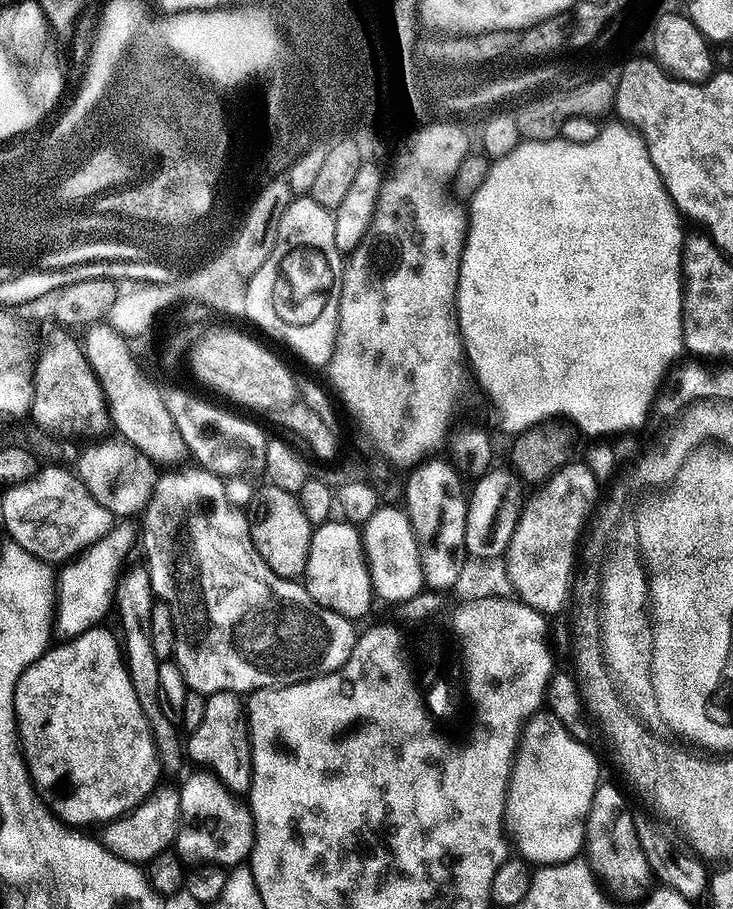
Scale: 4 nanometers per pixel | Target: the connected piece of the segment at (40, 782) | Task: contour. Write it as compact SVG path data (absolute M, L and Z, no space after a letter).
M97 626L86 630L80 636L74 636L60 642L64 644L58 645L59 643L57 643L55 646L49 647L47 652L41 654L22 673L14 690L14 710L16 711L20 738L20 751L24 753L24 765L28 767L28 777L32 780L36 792L40 795L41 800L47 804L52 814L69 826L81 826L80 824L103 826L109 820L116 820L143 804L161 783L162 769L156 753L156 743L152 737L146 714L142 714L142 706L138 706L138 694L134 694L134 682L130 682L130 674L128 673L128 665L124 662L121 641L115 631L113 631L114 633L107 632L106 629L107 627Z

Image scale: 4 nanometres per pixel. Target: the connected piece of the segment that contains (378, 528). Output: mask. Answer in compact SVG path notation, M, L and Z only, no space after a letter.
M381 506L362 526L364 560L368 563L368 573L372 579L372 590L377 597L388 600L389 605L401 604L414 594L425 591L420 551L410 518L403 507Z

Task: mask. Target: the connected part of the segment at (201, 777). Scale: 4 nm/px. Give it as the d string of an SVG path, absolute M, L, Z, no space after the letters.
M196 770L193 776L188 776L184 780L184 785L179 785L178 788L180 794L180 823L181 826L176 831L176 843L174 845L174 851L181 860L185 862L203 862L205 865L221 865L221 866L240 866L245 863L252 855L252 843L254 842L254 826L252 825L251 811L243 799L237 798L234 793L217 777L208 770Z

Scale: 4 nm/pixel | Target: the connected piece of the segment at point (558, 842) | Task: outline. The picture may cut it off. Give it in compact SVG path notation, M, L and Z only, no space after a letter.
M547 710L531 716L520 732L520 742L512 757L512 773L508 776L508 793L504 802L504 827L506 836L529 865L567 864L581 855L584 847L584 823L594 802L594 790L602 783L600 764L589 745L575 740L558 718Z

